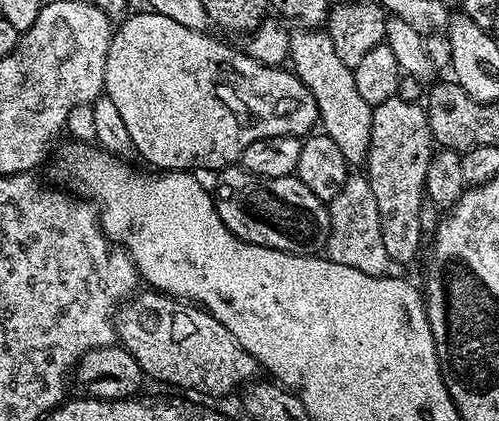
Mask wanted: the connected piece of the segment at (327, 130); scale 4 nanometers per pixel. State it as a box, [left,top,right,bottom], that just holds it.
[288,27,374,166]

